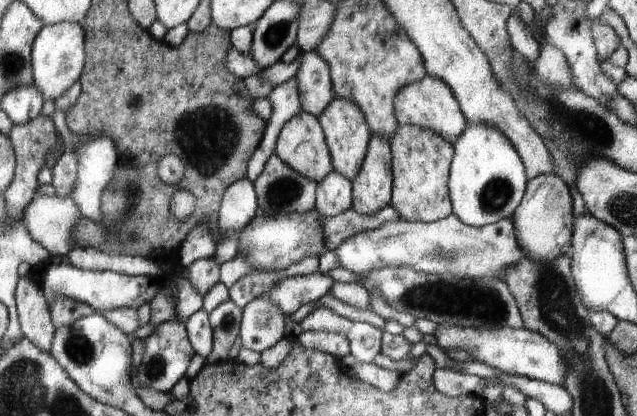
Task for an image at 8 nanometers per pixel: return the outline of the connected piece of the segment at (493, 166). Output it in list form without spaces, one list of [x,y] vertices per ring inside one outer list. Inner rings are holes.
[[[483,122],[468,123],[452,146],[454,156],[448,179],[452,213],[460,222],[473,227],[511,218],[523,199],[528,177],[520,155],[507,136]]]

